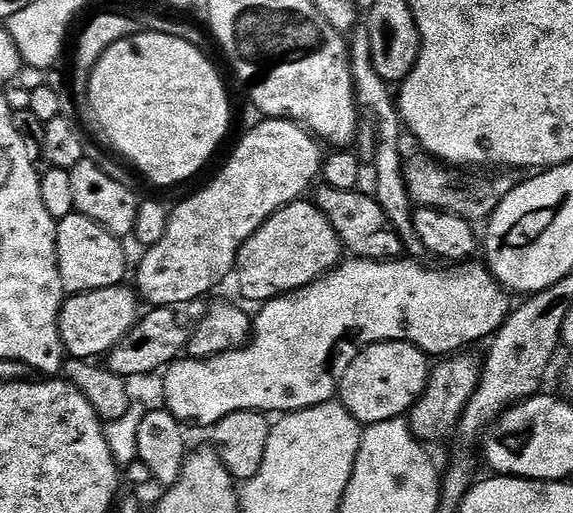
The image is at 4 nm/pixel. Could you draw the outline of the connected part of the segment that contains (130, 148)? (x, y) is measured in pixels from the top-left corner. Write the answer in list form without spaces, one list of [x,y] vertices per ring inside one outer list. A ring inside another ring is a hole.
[[[139,32],[112,44],[104,56],[94,65],[94,71],[90,74],[90,81],[86,88],[84,101],[90,105],[90,118],[94,121],[96,129],[102,133],[102,138],[122,158],[127,158],[144,177],[158,186],[174,186],[177,182],[186,182],[193,174],[198,174],[206,166],[206,161],[218,150],[218,145],[226,138],[230,130],[230,98],[226,95],[226,86],[218,75],[218,70],[202,55],[199,47],[193,46],[185,39],[177,38],[172,34],[160,34]]]

